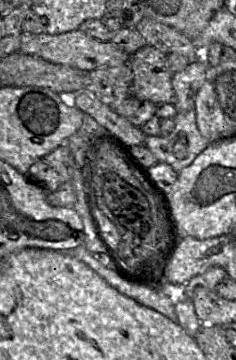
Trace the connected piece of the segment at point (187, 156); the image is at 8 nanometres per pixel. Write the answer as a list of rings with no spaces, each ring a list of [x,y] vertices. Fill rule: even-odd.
[[[178,111],[175,126],[167,136],[146,136],[143,145],[161,163],[170,165],[177,173],[189,166],[209,145],[196,125],[195,111]]]

